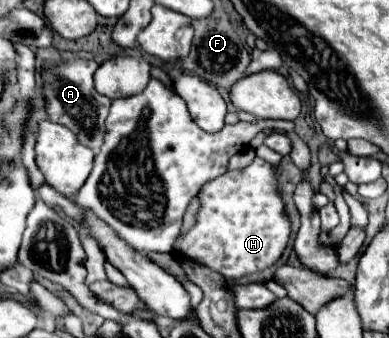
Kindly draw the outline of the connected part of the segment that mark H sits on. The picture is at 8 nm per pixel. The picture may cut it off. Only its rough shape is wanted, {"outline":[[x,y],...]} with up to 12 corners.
{"outline":[[271,163],[205,183],[177,253],[225,279],[289,239]]}

